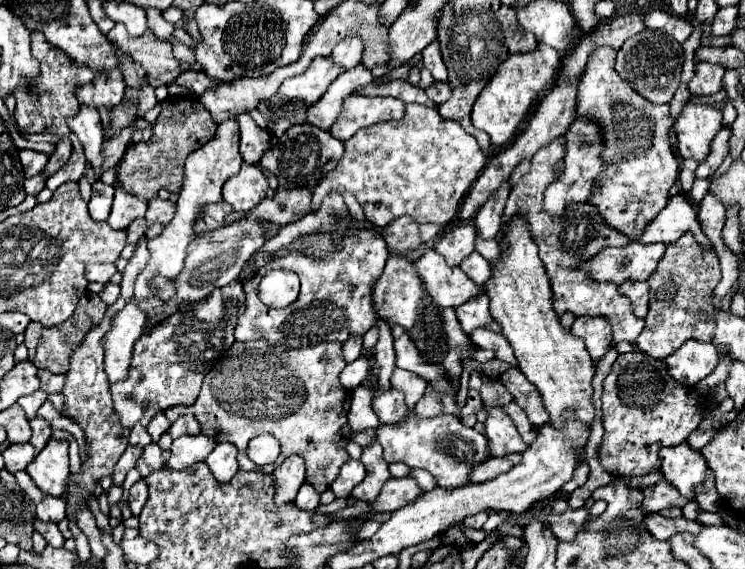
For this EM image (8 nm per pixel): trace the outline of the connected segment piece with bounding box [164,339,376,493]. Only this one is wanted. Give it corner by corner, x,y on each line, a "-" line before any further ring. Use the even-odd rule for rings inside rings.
250,341
250,345
238,345
238,357
224,361
202,385
202,391
194,405
190,407
170,407
164,415
176,421
180,415
194,415
202,427
202,435
214,441
230,441
238,447
238,463
244,471
274,471
286,457
300,455
306,463
306,481
318,489
326,491
338,477
342,463
350,459
346,445
350,441
368,445
376,437
376,429
364,429
360,433
352,431
348,425
348,411
352,393
340,385
340,371
346,361
342,361
342,345
338,343
318,343
300,349
278,349
266,341
-
270,433
280,441
280,457
276,463
260,467
248,459
244,453
248,441

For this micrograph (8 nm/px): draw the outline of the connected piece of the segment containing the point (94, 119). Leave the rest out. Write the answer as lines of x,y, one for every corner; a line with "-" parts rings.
90,105
78,107
78,113
70,117
70,131
78,137
84,147
86,159
98,171
102,167
102,143
104,143
104,129
100,123
98,109
90,109

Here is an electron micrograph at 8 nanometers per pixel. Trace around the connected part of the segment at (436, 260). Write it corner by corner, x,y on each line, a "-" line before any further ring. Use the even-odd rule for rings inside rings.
430,249
430,253
424,253
418,261
416,261
416,271
422,277
422,281
426,283
426,291
430,293
430,297
434,299
434,303
438,307
458,307
464,305
470,299
476,299
482,295
482,287
476,285
474,281
470,281
460,267
450,267
442,255
434,253
434,249

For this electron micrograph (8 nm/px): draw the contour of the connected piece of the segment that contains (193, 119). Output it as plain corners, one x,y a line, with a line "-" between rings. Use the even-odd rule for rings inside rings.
168,97
160,103
160,107
162,111
152,127
152,137
144,143
130,145
118,165
118,185
136,197
142,197
144,201
156,197
160,189
178,193
178,189
182,189
182,169
186,157
208,143
216,133
216,123
210,119
210,113
202,109
200,101

